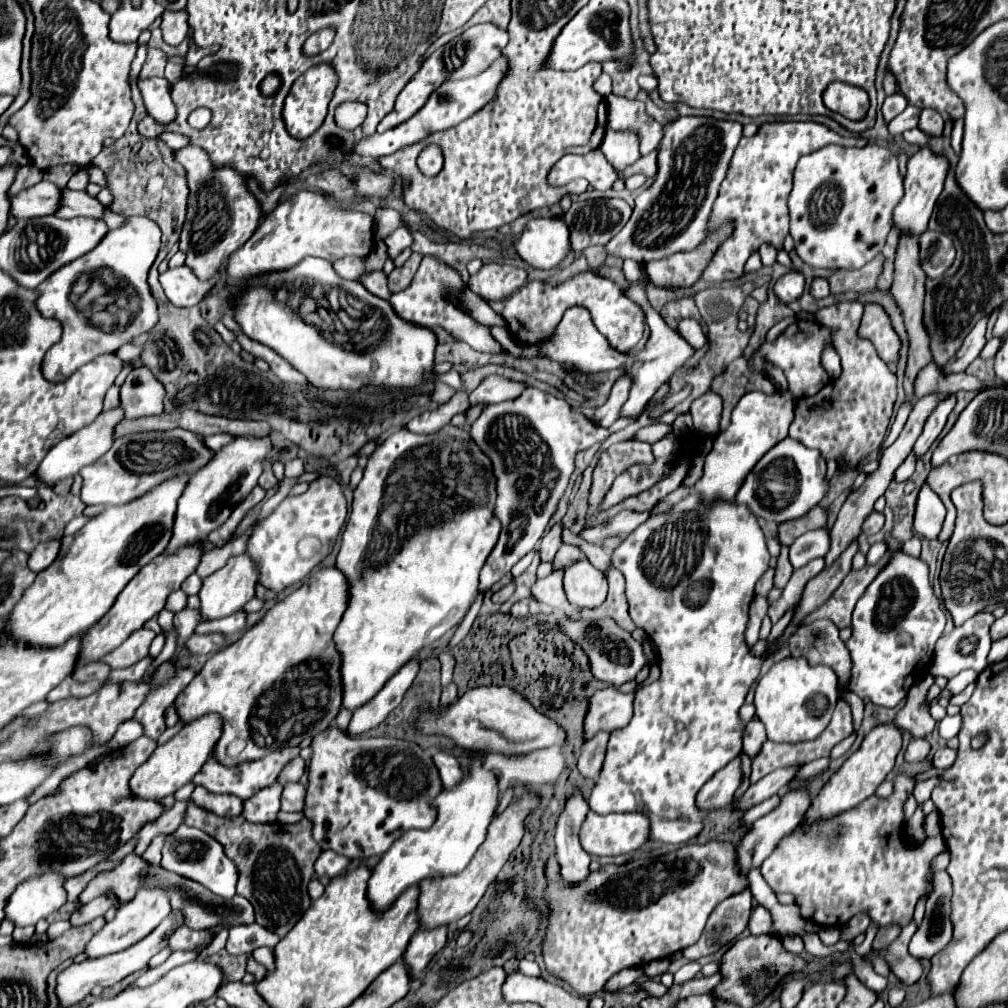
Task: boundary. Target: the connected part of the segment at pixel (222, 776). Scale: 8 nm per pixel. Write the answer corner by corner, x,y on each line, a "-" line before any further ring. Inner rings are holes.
282,748
282,750
272,752
270,756
264,756
264,758
260,758
260,760
242,762
242,764
236,764
236,766
230,766
230,768
224,766
224,764
220,764
214,756
210,756
210,758
206,760
206,764
202,766
202,770
194,776
192,782
194,782
196,786
204,786
208,792
214,792
214,794
234,794
234,796
246,800
246,798
254,796
258,790
262,790
262,788
274,784
276,778
278,778
278,774
282,772
282,768
284,768
294,756
298,756
298,752
300,752
300,748

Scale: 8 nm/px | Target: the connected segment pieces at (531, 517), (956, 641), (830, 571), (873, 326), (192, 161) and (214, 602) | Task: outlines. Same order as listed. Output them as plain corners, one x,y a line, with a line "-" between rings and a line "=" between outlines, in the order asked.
526,388
516,400
484,408
480,418
472,424
470,436
492,460
494,476
498,480
494,514
502,522
502,532
494,552
490,552
486,564
482,566
480,592
486,594
522,556
534,550
568,486
578,450
586,450
588,446
606,440
610,434
626,428
638,417
619,418
610,428
598,428
582,412
576,412
564,398
556,398
536,388
=
978,612
978,616
972,616
970,620
966,620
966,624
954,628
950,634
938,638
936,648
934,648
934,656
932,656
932,666
930,666
930,674
932,676
944,676
944,678
952,678
958,672
972,668
978,674
988,666
986,656
990,652
990,626
994,622
994,616
990,612
=
858,540
850,542
850,546
842,552
842,556
834,562
834,566
828,566
824,568
818,576
814,576
806,588
804,588
804,594
802,594
802,604
800,604
800,610
796,614
796,618
816,610
822,602
826,602
832,592
838,588
838,584
844,580
844,576
850,572
852,568
852,558
854,554
858,552
=
876,302
864,304
864,316
862,316
858,334
874,344
874,348
878,350
878,356
886,364
898,362
900,338
892,328
890,316
886,314
886,310
880,304
876,304
=
186,146
176,152
176,160
186,170
190,190
186,222
180,234
180,250
186,254
186,266
190,266
200,280
208,280
224,260
256,232
262,218
262,206
246,188
244,176
238,176
238,172
216,172
204,148
=
244,552
244,554
238,554
238,556
232,556
224,568
220,568
218,572
214,572
212,576
208,576
202,584
202,590
200,590
200,602
202,602
202,614
210,620
218,620
218,618
224,618
224,616
230,616
238,610
242,610
242,606
254,598
256,594
256,586
258,586
258,578
260,578
260,572
258,572
258,564

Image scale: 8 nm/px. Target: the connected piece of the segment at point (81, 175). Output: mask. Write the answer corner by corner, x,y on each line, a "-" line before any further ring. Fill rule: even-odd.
80,168
80,170
70,178
68,188
70,188
70,190
86,190
88,182
90,182
90,178
88,178
88,170
86,170
86,168

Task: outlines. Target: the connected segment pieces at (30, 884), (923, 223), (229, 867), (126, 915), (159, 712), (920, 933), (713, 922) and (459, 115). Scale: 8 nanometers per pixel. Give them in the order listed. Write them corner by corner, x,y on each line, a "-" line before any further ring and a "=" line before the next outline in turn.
42,874
24,884
18,884
14,894
6,906
6,918
14,920
16,926
36,924
46,916
54,914
60,906
66,904
66,890
64,890
64,876
58,874
=
920,148
908,160
908,172
904,178
906,194
898,202
898,206
894,208
894,226
898,226
898,230
908,230
914,234
922,234
926,230
928,220
934,210
934,204
944,188
944,180
946,180
948,170
950,170
950,162
946,160
946,156
938,156
936,152
930,152
930,148
=
180,824
170,836
166,836
166,842
162,846
162,860
160,866
168,872
180,874
184,878
190,878
194,882
200,882
210,892
214,892
220,898
232,898
236,894
236,880
238,870
230,858
226,858
222,844
212,840
206,832
200,832
198,828
190,828
186,824
=
140,888
136,892
136,896
118,908
116,918
112,922
108,922
86,946
86,954
90,958
100,958
100,956
108,956
108,954
116,954
120,950
130,948
132,944
140,942
144,936
148,936
168,914
170,914
170,898
166,894
166,890
162,888
=
178,668
178,676
174,680
168,680
166,684
158,684
160,688
154,688
154,692
146,694
146,700
136,710
134,718
144,726
144,734
152,740
158,740
158,736
166,730
164,714
174,704
178,694
192,682
196,676
194,668
=
936,872
934,876
934,892
930,900
926,900
926,916
922,926
910,940
910,954
914,958
932,958
952,940
952,924
950,924
950,898
952,898
952,882
946,872
=
750,890
720,902
710,914
700,940
688,946
682,952
682,956
686,960
698,960
702,956
718,952
722,946
732,944
746,930
750,908
752,908
=
504,56
494,60
494,64
478,76
472,76
472,78
466,78
466,80
448,80
448,82
444,82
442,86
438,86
430,94
430,100
410,120
406,120
404,124
400,124
400,126
396,126
396,128
392,128
384,134
364,136
362,140
358,140
354,144
352,152
360,154
360,156
374,156
374,158
390,156
390,154
394,154
396,150
400,150
404,146
410,146
414,142
424,140
432,132
446,130
446,128
452,128
452,126
460,124
462,120
466,120
470,114
478,112
486,102
490,102
496,96
498,84
502,82
502,76
506,76
506,58

